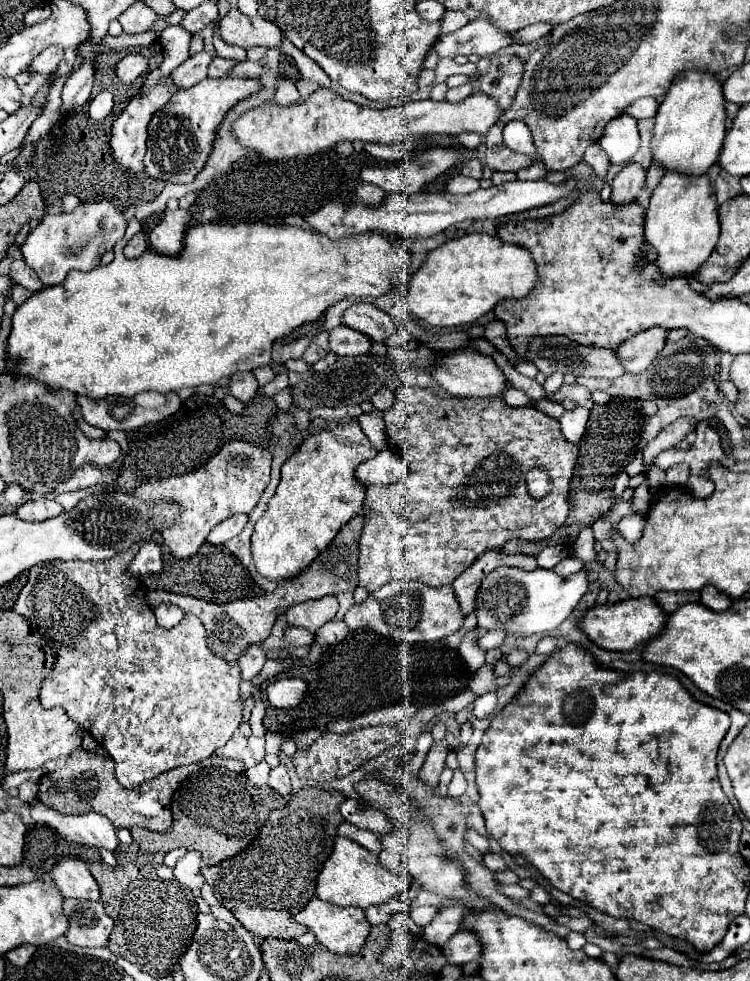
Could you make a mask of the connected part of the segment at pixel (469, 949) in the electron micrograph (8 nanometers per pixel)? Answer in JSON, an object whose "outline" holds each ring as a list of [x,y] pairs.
{"outline":[[[461,930],[457,932],[445,946],[443,946],[443,954],[447,958],[447,962],[451,964],[467,964],[471,960],[481,958],[481,942],[477,940],[473,930]]]}

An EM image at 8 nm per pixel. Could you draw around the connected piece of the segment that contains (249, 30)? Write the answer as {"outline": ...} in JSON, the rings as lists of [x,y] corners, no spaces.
{"outline":[[[231,8],[219,22],[219,34],[227,44],[241,46],[245,50],[253,46],[279,48],[283,40],[283,32],[267,22],[265,18],[243,16],[237,8]]]}

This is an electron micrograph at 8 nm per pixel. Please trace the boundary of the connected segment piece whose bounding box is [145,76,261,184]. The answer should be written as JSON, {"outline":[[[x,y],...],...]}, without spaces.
{"outline":[[[205,78],[199,84],[179,90],[167,102],[167,106],[157,112],[149,122],[145,170],[151,178],[187,184],[205,168],[209,154],[213,152],[213,142],[217,138],[217,128],[225,120],[227,112],[237,106],[247,96],[261,90],[261,82],[255,78]]]}

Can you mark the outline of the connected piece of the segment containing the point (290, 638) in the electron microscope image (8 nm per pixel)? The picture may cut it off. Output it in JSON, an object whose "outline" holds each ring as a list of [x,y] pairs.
{"outline":[[[289,626],[287,634],[285,634],[285,640],[291,646],[309,646],[313,642],[313,638],[315,638],[313,632],[309,632],[307,628],[297,628],[297,626]]]}

